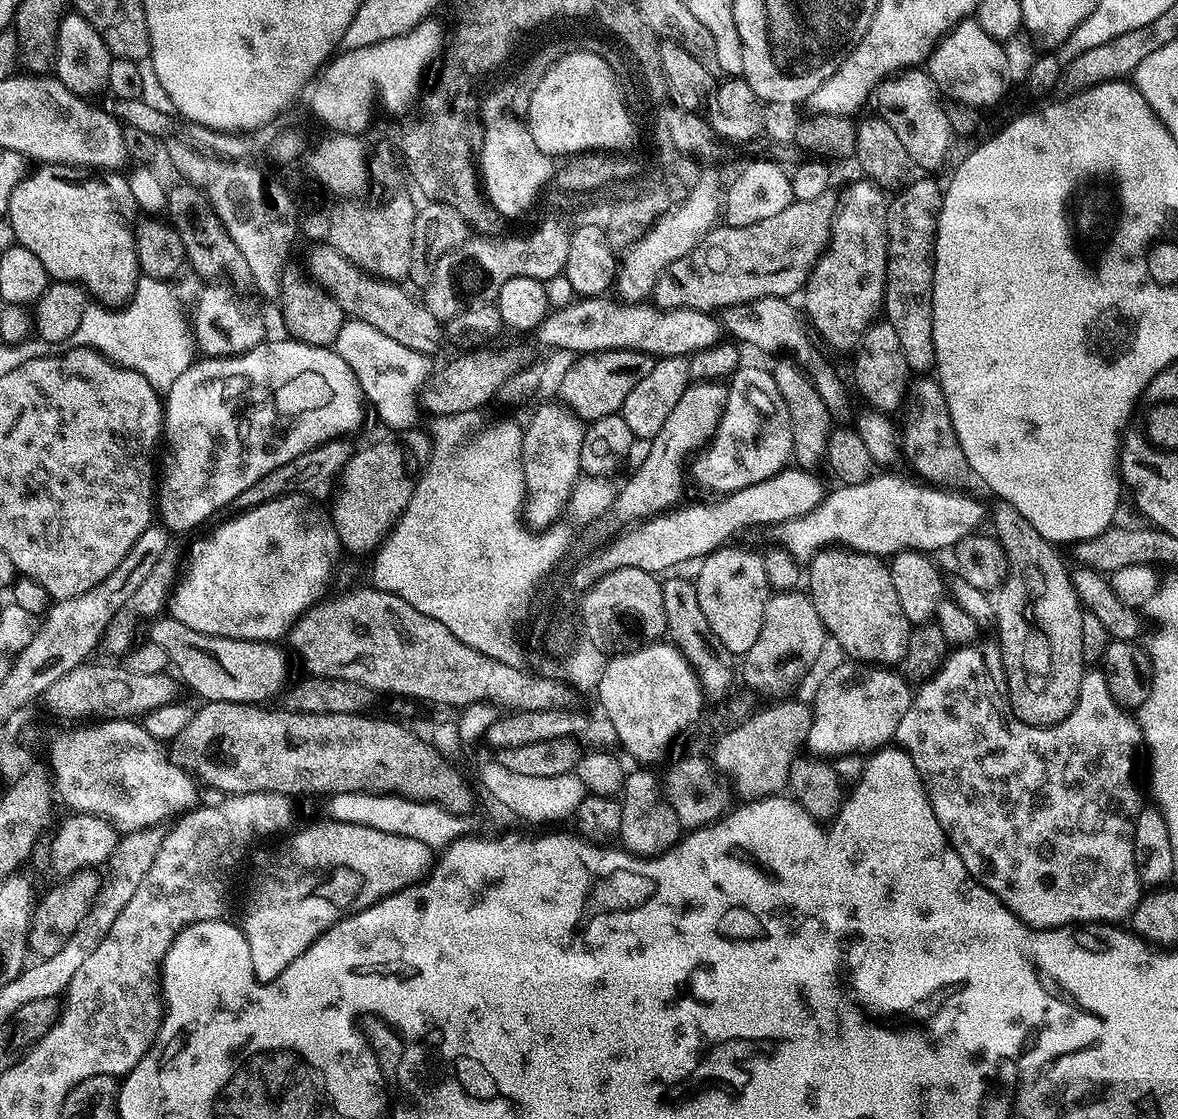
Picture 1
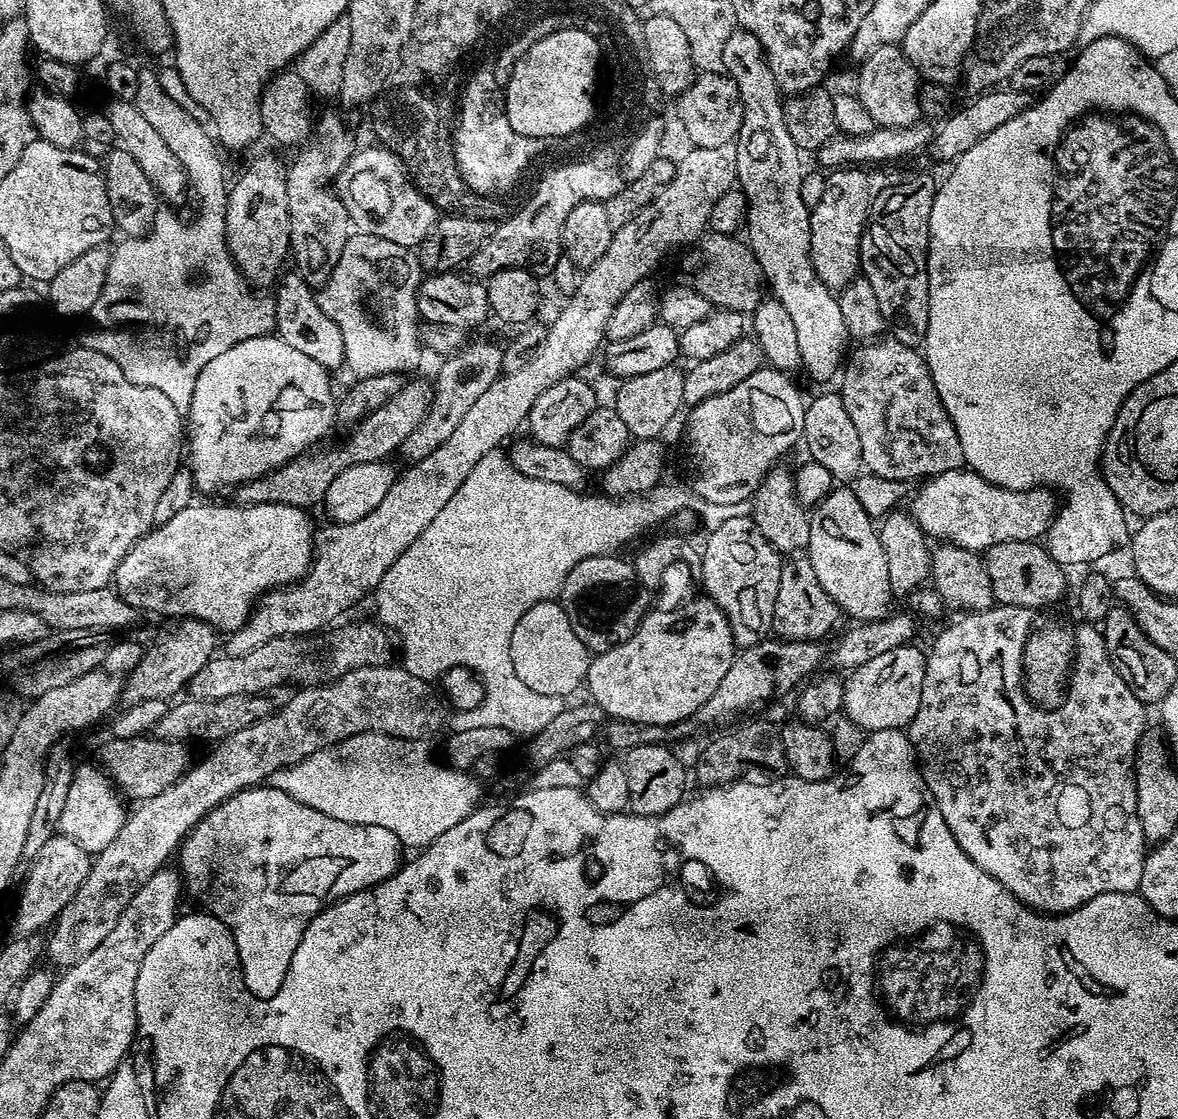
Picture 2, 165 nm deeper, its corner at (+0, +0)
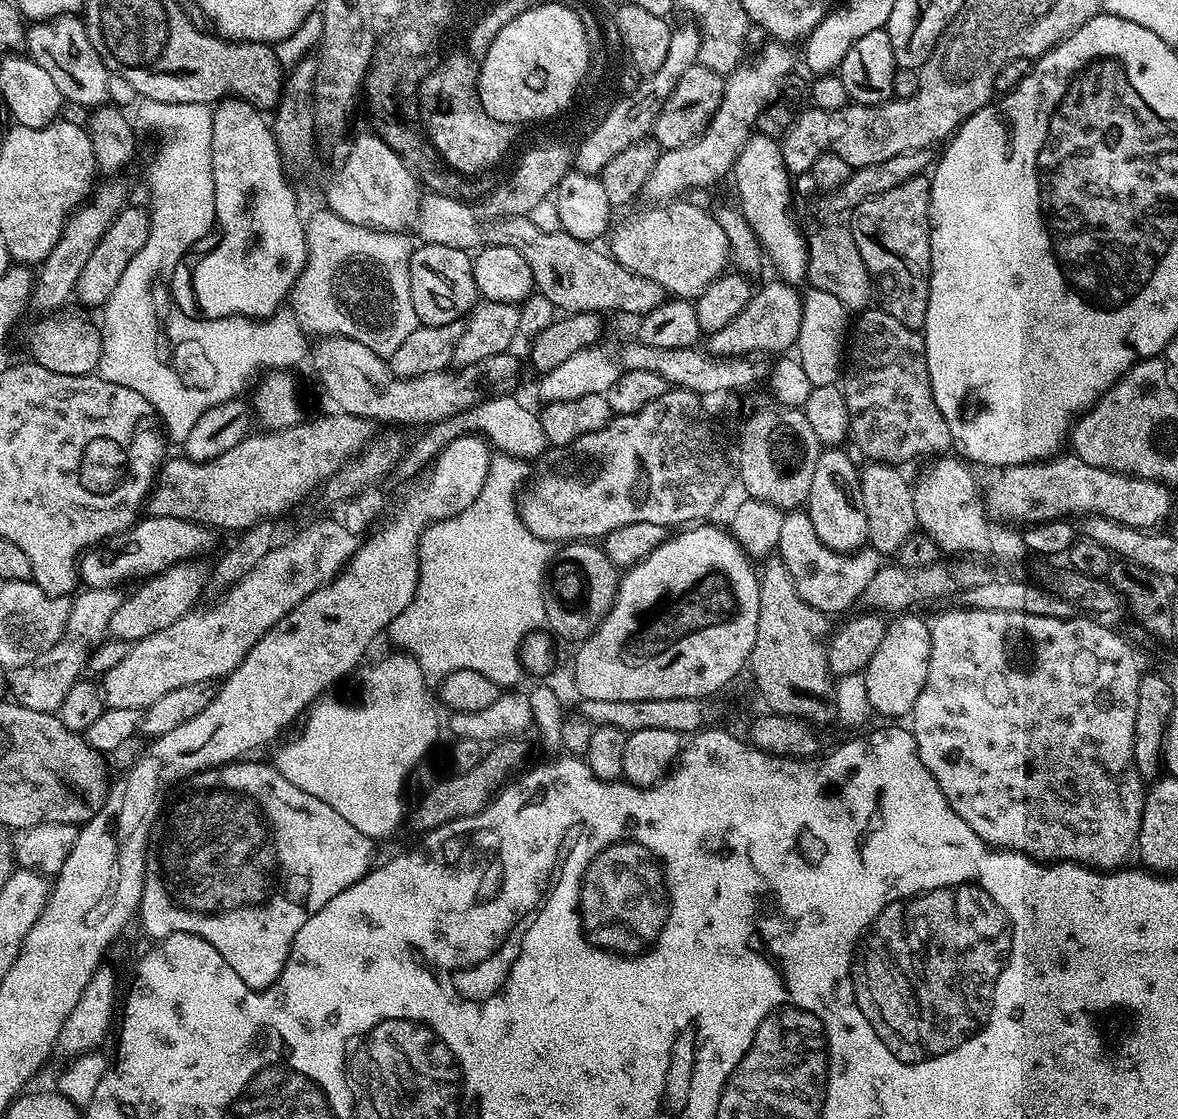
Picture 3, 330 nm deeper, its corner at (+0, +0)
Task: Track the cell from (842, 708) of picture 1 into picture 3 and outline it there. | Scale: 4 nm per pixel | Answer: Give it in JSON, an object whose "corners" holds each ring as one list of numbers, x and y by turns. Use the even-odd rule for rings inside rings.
{"corners":[[900,614,896,620,887,625,882,646,874,650,874,658,870,658,867,668,862,675,866,682,866,698,870,700,873,713,884,716,904,716,911,713,914,702,918,702,918,694,922,694,922,686,926,686,926,670,930,666,930,642,932,641,932,630,929,621,923,620,916,614]]}

